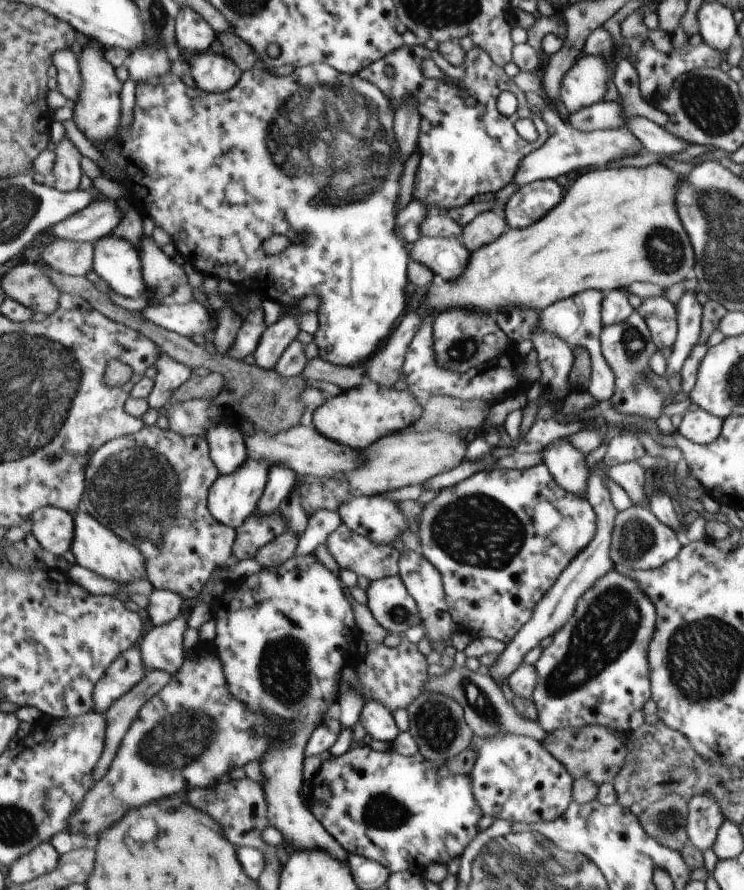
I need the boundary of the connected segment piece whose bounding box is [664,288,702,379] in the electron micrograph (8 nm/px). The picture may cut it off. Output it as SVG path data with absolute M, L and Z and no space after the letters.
M686 288L684 294L676 303L676 340L670 346L669 357L666 358L666 371L664 377L667 379L675 372L680 372L684 361L689 357L689 350L694 348L693 344L700 338L699 318L701 306L695 302L693 293Z

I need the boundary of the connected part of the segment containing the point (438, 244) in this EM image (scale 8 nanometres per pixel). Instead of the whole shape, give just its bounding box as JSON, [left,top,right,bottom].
[408,237,468,281]

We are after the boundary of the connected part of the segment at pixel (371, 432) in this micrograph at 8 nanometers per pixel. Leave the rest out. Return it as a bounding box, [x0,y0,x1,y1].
[313,380,423,452]

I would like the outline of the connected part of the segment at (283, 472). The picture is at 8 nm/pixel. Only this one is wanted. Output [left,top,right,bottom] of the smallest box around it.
[258,464,299,515]

